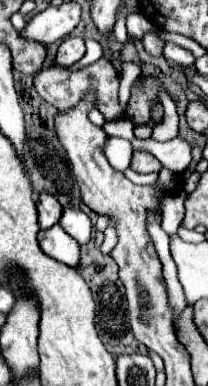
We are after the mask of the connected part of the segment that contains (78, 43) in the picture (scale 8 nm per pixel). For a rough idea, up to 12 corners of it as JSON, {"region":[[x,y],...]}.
{"region":[[68,37],[60,43],[56,65],[72,67],[84,57],[84,39]]}

